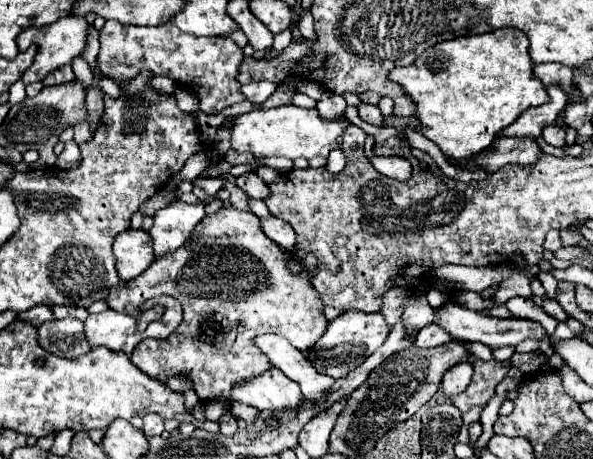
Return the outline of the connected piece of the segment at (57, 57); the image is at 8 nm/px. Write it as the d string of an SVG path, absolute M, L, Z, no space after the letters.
M66 16L60 18L54 24L48 24L44 28L34 28L34 30L24 30L24 34L20 34L16 38L16 44L20 50L26 50L30 46L30 42L34 42L38 46L38 54L34 56L34 62L30 66L30 70L26 70L26 74L22 74L22 82L24 84L32 84L42 80L46 74L50 74L52 70L70 64L74 56L84 52L86 46L86 34L88 34L88 22L84 18L74 18L74 16Z

